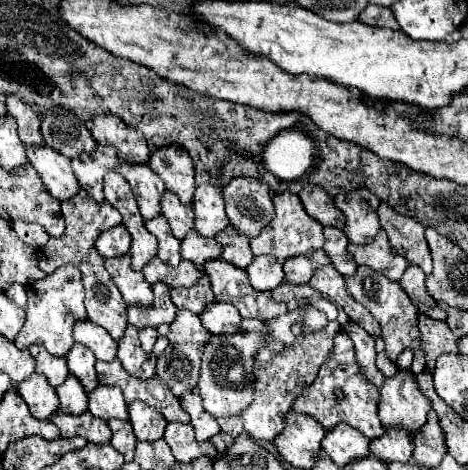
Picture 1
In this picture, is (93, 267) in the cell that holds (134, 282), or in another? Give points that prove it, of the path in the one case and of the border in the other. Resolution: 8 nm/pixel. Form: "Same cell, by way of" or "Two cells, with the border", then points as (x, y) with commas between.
Two cells, with the border (104, 258), (105, 269), (113, 278), (115, 285), (119, 288), (128, 306)

